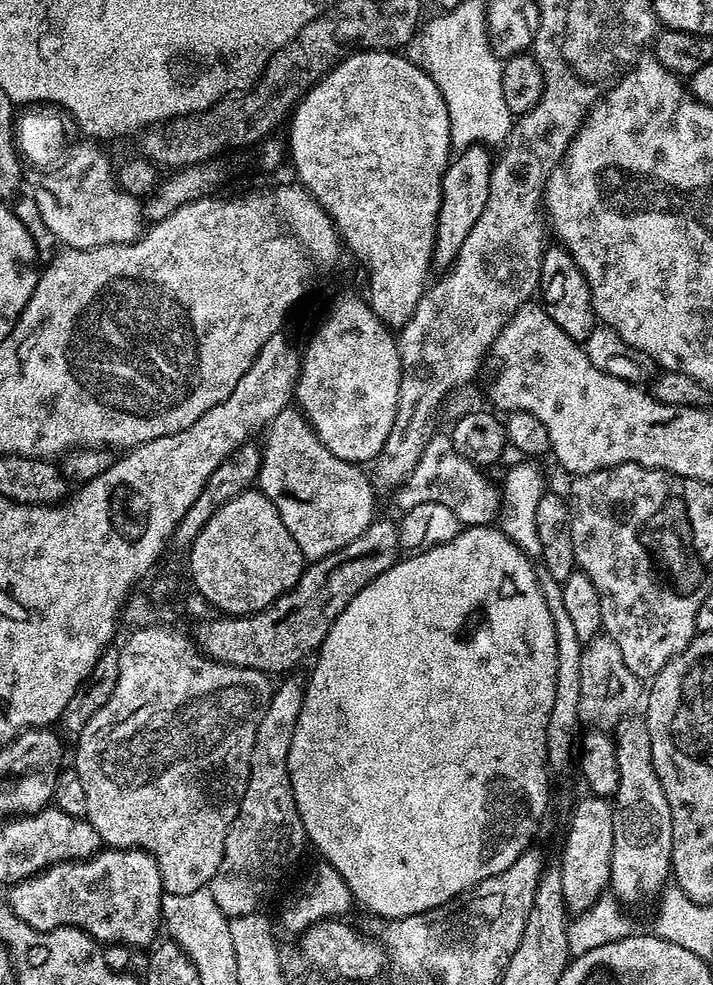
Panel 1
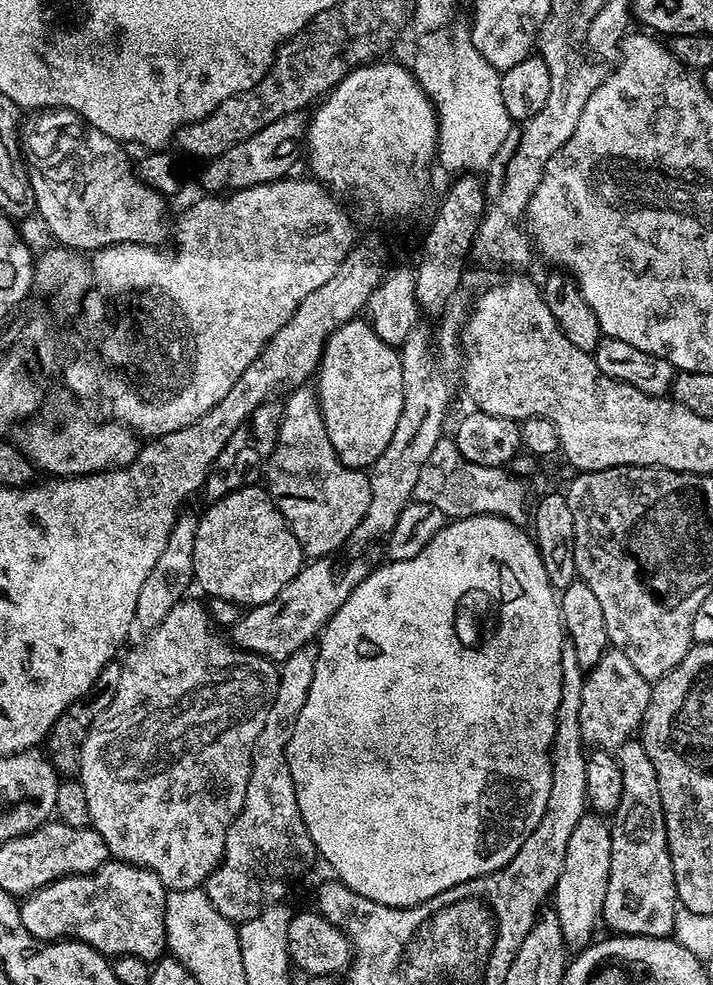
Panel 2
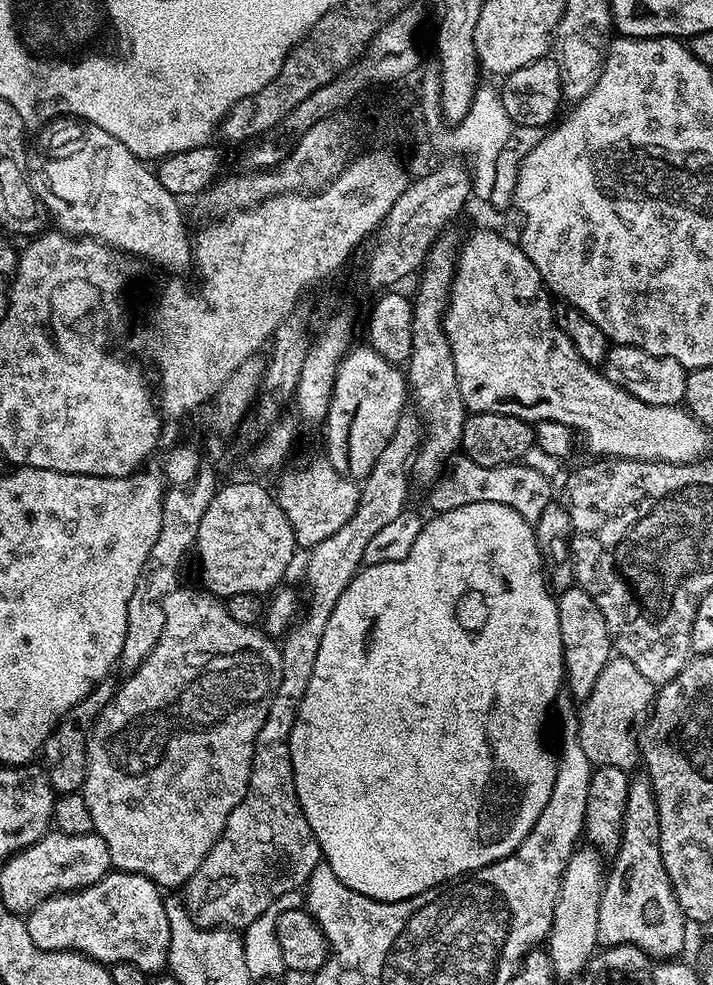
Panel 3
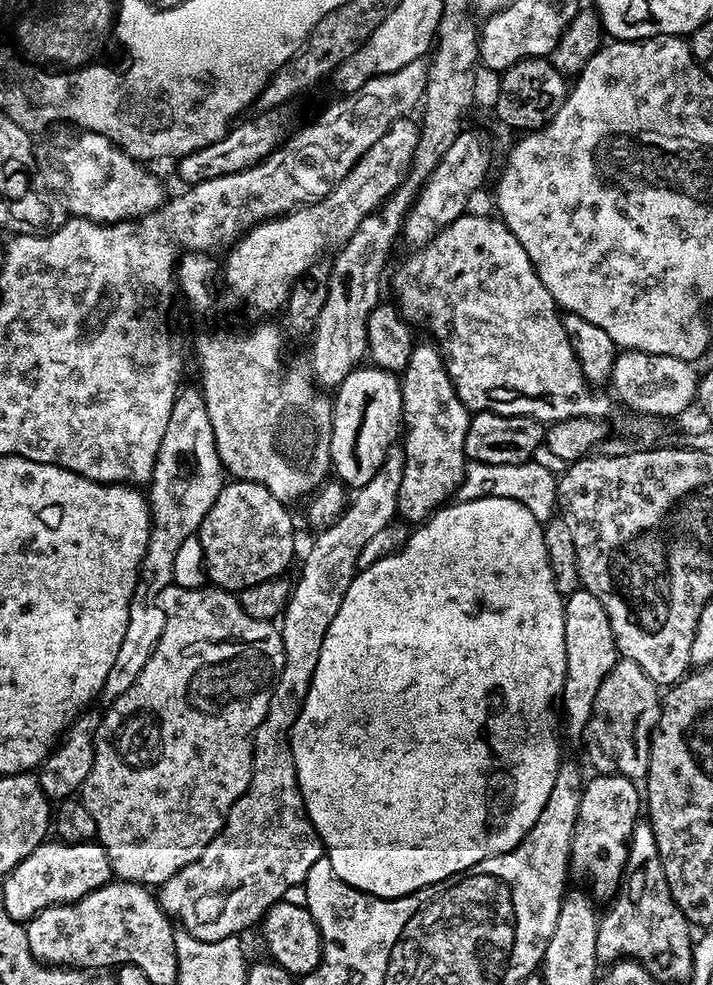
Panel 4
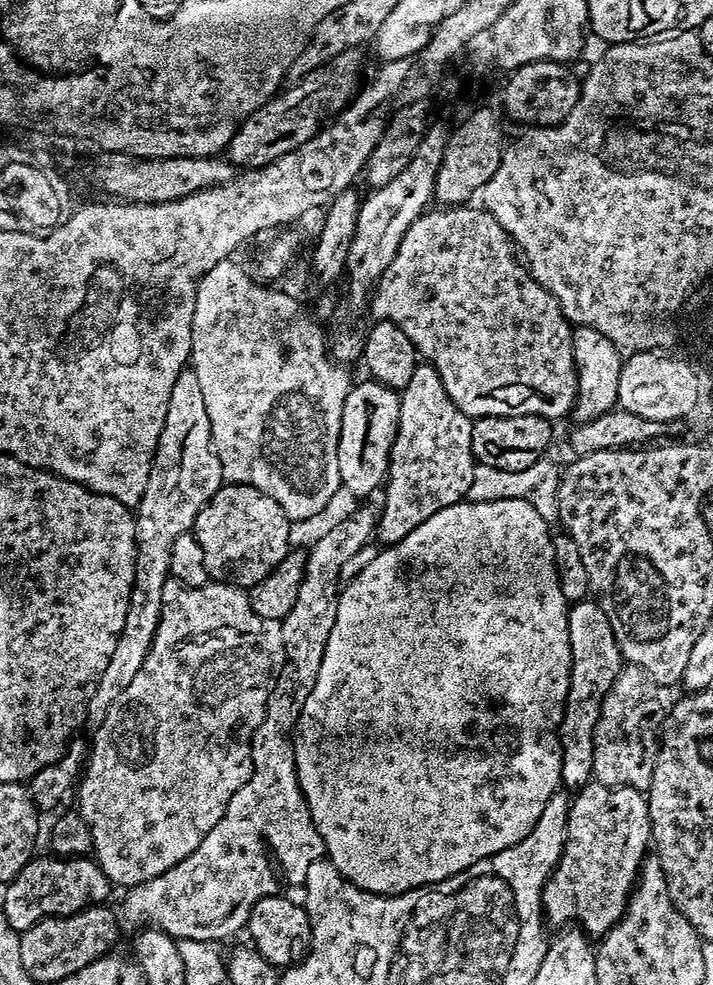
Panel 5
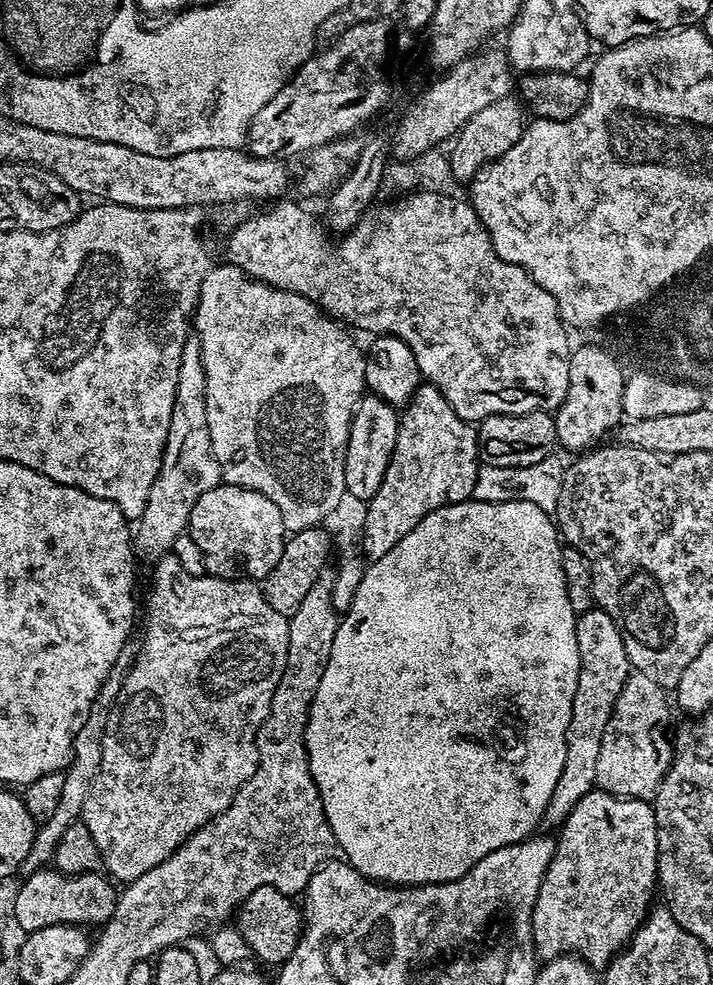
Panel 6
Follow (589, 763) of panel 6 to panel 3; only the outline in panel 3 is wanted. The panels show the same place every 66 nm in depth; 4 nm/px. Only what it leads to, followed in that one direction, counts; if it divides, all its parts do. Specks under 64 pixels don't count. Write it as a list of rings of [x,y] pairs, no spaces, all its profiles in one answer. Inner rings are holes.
[[[579,586],[559,593],[556,600],[558,610],[558,626],[562,630],[562,650],[564,651],[564,678],[567,691],[577,702],[583,702],[594,690],[594,682],[598,682],[598,674],[602,674],[602,666],[614,655],[612,635],[606,626],[606,618],[602,618],[602,610],[598,610],[598,602],[586,594]]]

